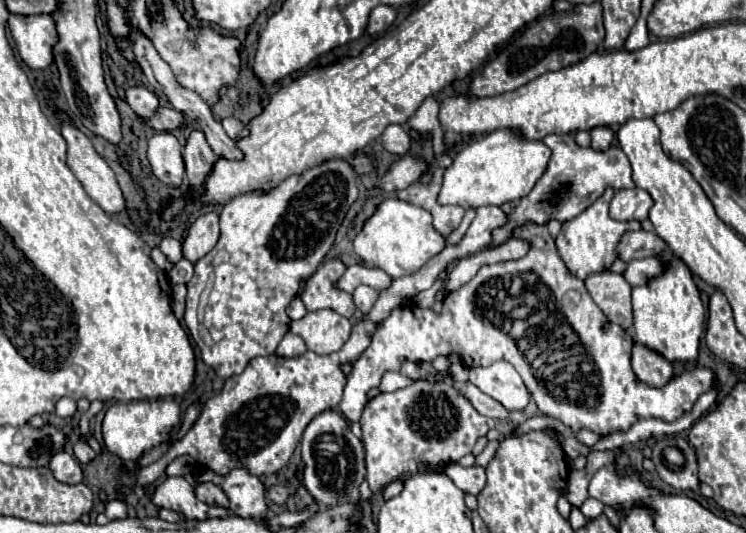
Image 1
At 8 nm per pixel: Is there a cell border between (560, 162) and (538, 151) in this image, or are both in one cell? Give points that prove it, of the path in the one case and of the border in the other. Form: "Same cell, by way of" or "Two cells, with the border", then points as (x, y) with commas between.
Two cells, with the border (516, 202), (519, 202), (533, 190), (535, 183), (541, 179), (543, 173), (547, 170), (552, 151), (543, 143), (543, 140)

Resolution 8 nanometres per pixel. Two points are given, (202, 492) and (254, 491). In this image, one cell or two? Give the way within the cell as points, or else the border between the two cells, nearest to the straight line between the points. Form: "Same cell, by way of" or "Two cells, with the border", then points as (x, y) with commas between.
Two cells, with the border (199, 482), (211, 482), (221, 487), (221, 489), (223, 489), (223, 491), (225, 492), (225, 495), (229, 498), (229, 510)

